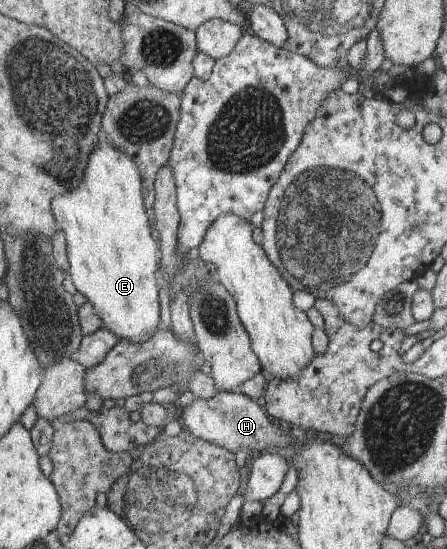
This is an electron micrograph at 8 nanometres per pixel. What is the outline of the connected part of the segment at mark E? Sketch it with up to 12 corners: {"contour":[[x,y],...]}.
{"contour":[[105,135],[56,196],[72,282],[107,329],[160,324],[139,163]]}

